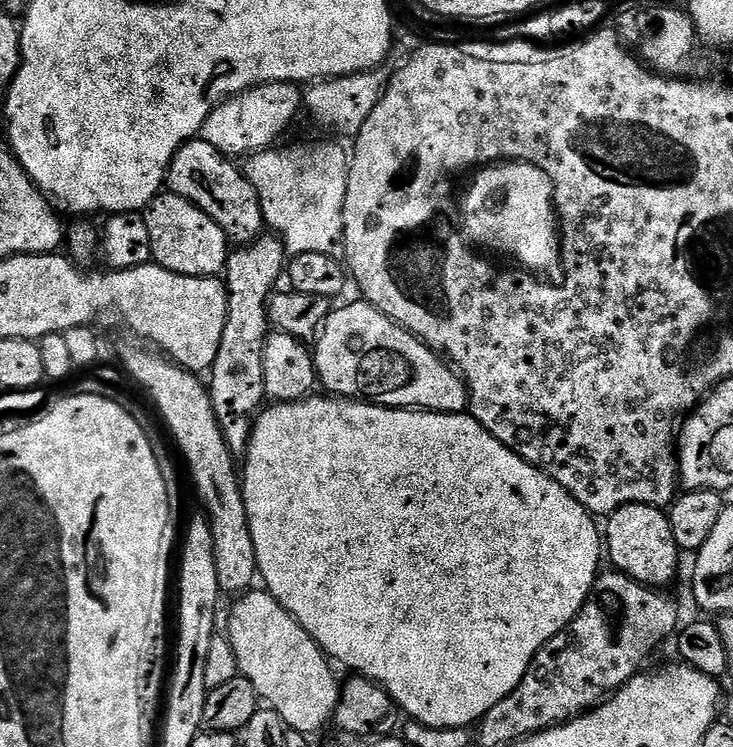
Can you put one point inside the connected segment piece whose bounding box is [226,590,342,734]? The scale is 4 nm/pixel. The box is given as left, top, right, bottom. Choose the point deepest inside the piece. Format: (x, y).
(291, 674)

